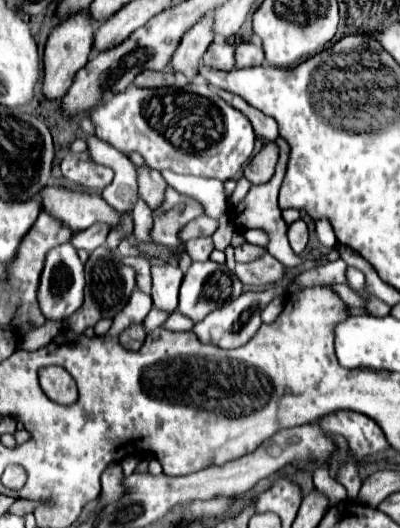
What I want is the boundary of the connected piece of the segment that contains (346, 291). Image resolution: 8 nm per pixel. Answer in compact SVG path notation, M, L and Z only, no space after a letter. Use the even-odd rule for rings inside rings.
M330 285L330 289L332 289L334 293L338 293L340 299L342 299L346 305L350 307L364 307L364 299L357 293L354 293L350 287L346 287L346 285Z

